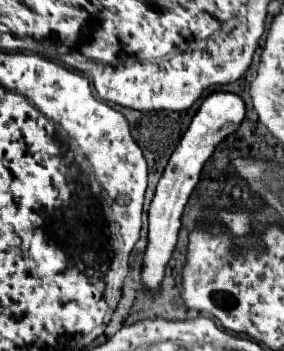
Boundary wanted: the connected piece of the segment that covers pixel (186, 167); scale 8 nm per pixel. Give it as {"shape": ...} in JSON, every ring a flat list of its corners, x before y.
{"shape":[[223,90,211,92,203,100,203,104,197,110,193,122,189,124,185,136,181,138,175,152,171,154,169,164,157,184,157,192,153,196,153,202,149,206,149,246,147,246,145,262,143,262,143,282,147,288,151,288,151,290,157,288,163,278,165,264,171,258,171,252,177,244,177,232,181,228,183,208,185,208,195,184,199,182,199,174,201,174,203,164,211,158,217,144,241,126,241,122,245,120,245,112,247,112,247,108,245,108,245,102,241,96,231,94,231,92,223,92]]}

